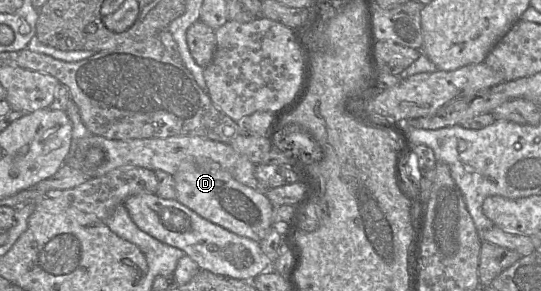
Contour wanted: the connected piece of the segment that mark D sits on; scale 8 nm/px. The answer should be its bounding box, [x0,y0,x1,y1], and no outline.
[173,157,274,243]

